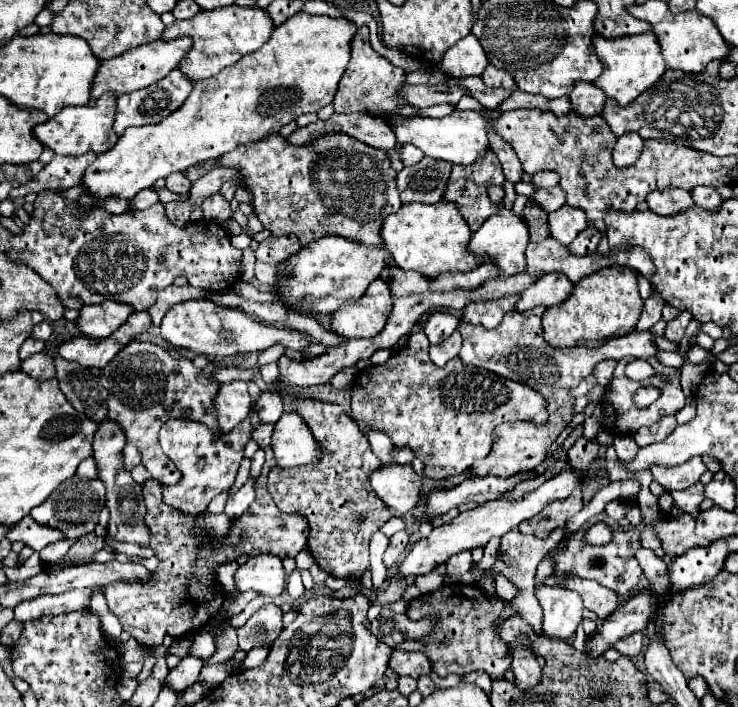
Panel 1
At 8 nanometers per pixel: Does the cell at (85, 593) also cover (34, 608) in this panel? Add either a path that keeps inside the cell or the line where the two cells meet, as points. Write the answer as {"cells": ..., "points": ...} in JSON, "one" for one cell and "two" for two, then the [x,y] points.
{"cells":"one","points":[[59,601]]}

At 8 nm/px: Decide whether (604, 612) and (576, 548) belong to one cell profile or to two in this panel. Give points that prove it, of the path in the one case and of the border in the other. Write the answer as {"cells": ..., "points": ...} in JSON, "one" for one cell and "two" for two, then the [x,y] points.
{"cells":"two","points":[[555,573],[557,576],[575,575],[579,576],[579,578],[594,580],[601,584],[601,586],[616,592],[618,597]]}

